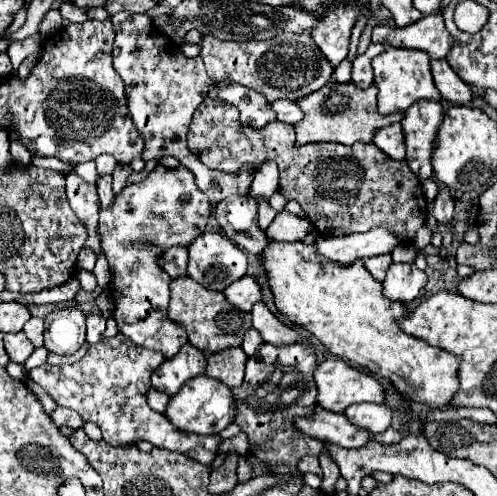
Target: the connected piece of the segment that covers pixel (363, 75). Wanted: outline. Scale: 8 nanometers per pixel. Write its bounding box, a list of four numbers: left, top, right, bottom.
[351,44,385,88]

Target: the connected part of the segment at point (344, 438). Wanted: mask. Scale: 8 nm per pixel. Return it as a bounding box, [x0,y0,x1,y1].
[295,408,371,448]

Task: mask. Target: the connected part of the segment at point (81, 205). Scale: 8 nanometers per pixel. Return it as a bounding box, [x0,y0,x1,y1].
[67,172,101,256]

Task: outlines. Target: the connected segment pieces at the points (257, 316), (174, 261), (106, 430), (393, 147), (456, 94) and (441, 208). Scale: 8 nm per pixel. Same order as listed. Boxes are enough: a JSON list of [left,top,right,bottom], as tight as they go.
[[251,302,297,346],[159,246,189,278],[29,334,219,464],[373,124,405,160],[431,60,471,104],[433,186,455,228]]

